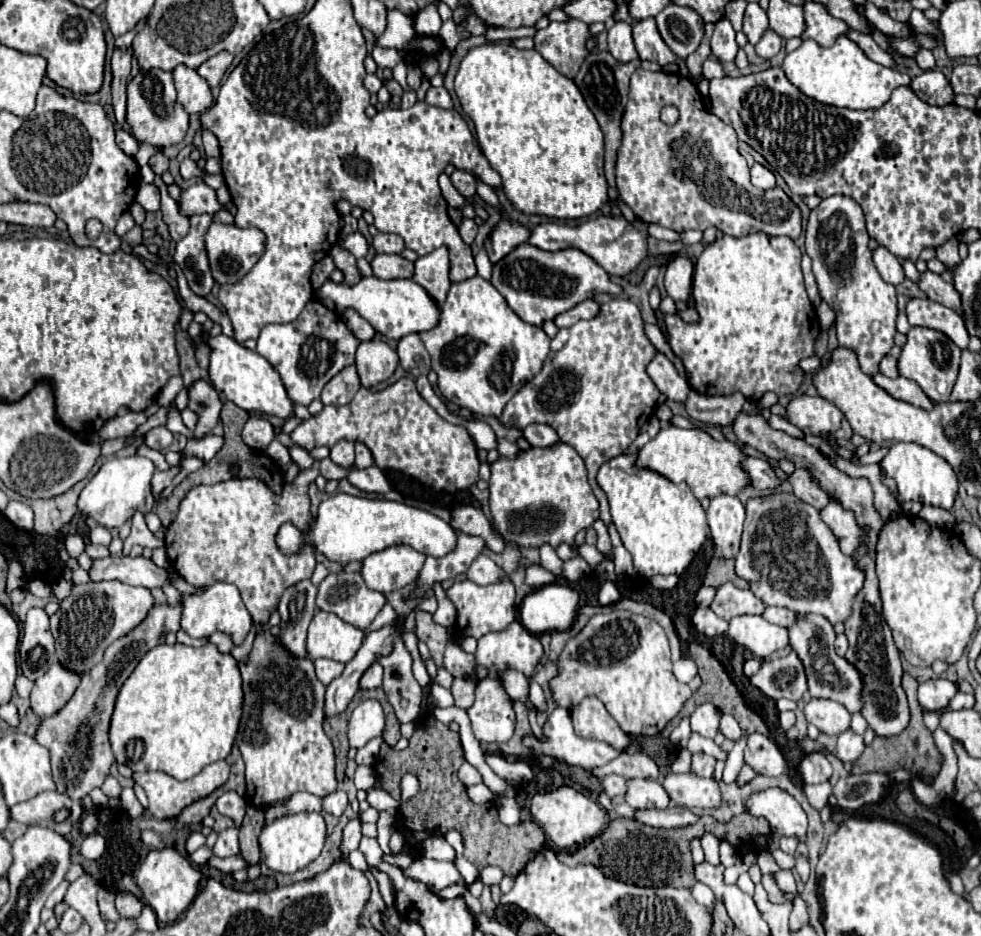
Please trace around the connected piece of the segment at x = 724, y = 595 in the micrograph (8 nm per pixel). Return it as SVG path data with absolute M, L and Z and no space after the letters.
M732 583L718 587L710 607L726 621L738 615L762 615L766 609L766 605L750 589L738 589Z

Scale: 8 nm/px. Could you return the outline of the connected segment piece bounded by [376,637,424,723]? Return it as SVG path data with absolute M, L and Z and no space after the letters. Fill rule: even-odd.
M396 639L392 651L388 655L380 655L376 659L384 667L384 693L394 707L394 713L400 723L416 721L422 713L424 691L418 685L412 673L412 655L404 645L404 639Z

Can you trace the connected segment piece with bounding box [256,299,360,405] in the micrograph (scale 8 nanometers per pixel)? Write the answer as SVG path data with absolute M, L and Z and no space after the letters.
M318 299L306 303L302 315L290 323L270 323L260 331L256 351L270 361L270 365L280 373L288 397L298 405L310 405L310 401L320 399L324 383L338 375L344 367L354 365L354 355L360 339L352 335L346 323L322 305Z

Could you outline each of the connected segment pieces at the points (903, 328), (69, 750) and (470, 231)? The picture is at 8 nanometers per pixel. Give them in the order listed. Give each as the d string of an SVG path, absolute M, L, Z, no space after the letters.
M900 297L900 303L898 303L898 321L896 321L896 327L900 333L908 333L910 331L910 323L906 321L906 313L904 313L904 307L906 307L906 297Z
M154 605L148 617L132 629L128 635L116 639L106 651L98 665L88 669L82 675L82 681L72 695L72 699L52 717L40 721L36 731L36 741L50 751L52 775L60 793L70 795L76 801L82 801L94 787L100 787L104 779L110 775L110 767L116 761L110 747L110 721L114 713L114 703L120 687L130 677L138 661L158 643L164 641L164 635L180 629L180 611L182 607L170 605Z
M464 219L458 231L460 231L460 237L462 237L462 241L470 245L470 243L474 241L474 237L476 237L476 233L478 233L478 225L476 225L476 223L472 221L472 219Z

